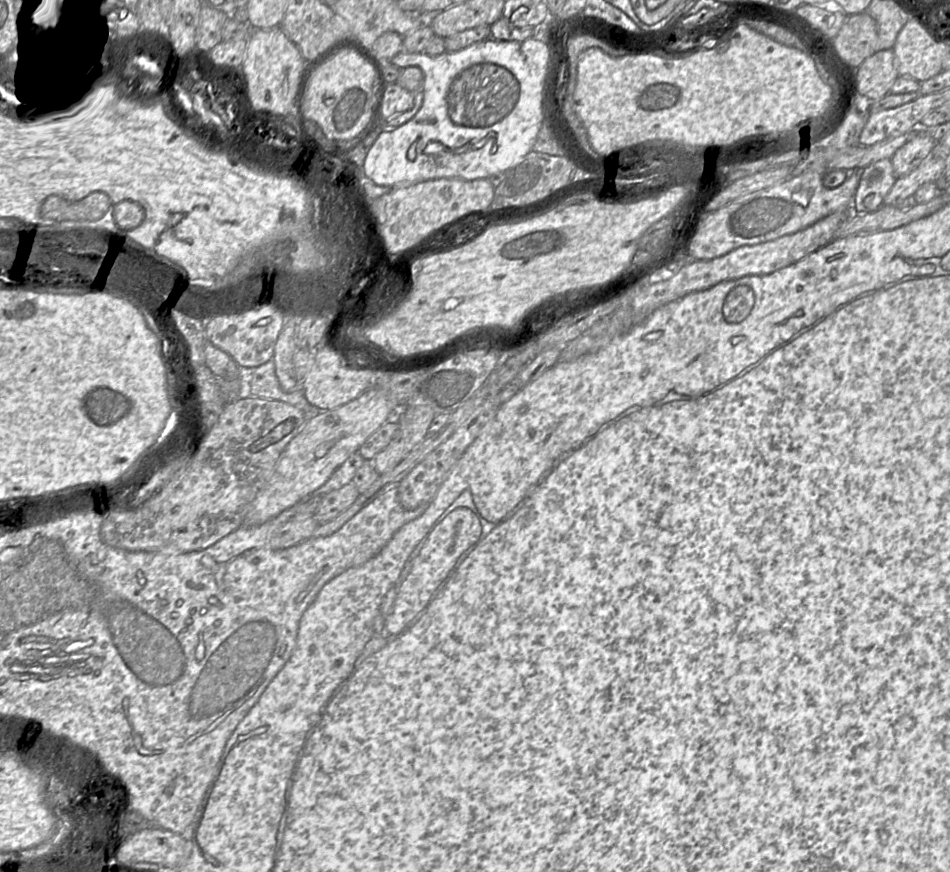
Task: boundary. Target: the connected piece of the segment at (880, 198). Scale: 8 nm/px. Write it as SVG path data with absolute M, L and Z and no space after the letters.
M891 159L879 160L862 169L849 215L879 209L897 178Z

